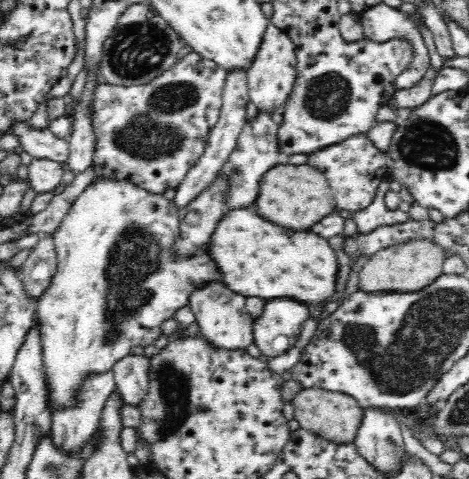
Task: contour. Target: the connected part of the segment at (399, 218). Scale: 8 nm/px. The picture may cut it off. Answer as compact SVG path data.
M387 179L382 180L371 204L366 209L353 213L358 232L363 236L368 236L370 232L374 232L380 226L402 224L409 220L408 213L398 209L392 211L386 207L385 196L389 191L389 184Z

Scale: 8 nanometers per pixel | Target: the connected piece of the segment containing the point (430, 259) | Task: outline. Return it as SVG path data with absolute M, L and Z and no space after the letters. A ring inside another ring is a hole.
M412 240L380 249L360 270L359 290L367 293L417 293L443 274L444 249L430 240Z

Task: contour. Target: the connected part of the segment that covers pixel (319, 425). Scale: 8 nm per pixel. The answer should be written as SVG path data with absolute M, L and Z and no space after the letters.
M303 388L293 396L292 403L295 408L293 418L299 422L300 427L336 443L352 443L365 416L365 409L353 396L322 388Z

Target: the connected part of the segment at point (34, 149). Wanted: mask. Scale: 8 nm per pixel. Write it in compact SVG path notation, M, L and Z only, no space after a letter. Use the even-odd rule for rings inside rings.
M26 121L17 122L10 133L19 137L23 150L34 159L46 158L67 164L70 156L67 138L57 138L48 128L36 129L28 126Z

